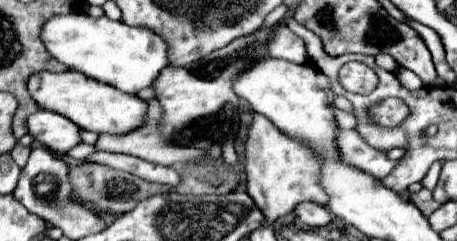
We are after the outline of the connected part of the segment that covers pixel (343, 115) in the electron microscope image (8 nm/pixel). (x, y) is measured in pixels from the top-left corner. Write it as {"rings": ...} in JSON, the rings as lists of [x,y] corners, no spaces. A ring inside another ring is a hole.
{"rings":[[[335,108],[335,110],[333,110],[333,114],[338,125],[343,129],[354,129],[357,124],[357,121],[352,114],[341,109]]]}

